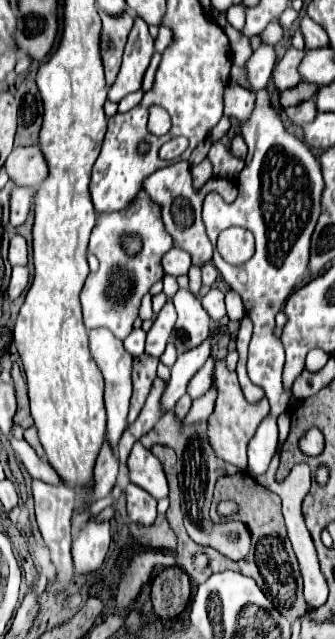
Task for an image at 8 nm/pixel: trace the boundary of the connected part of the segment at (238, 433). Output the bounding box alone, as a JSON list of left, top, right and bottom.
[208,359,270,467]

